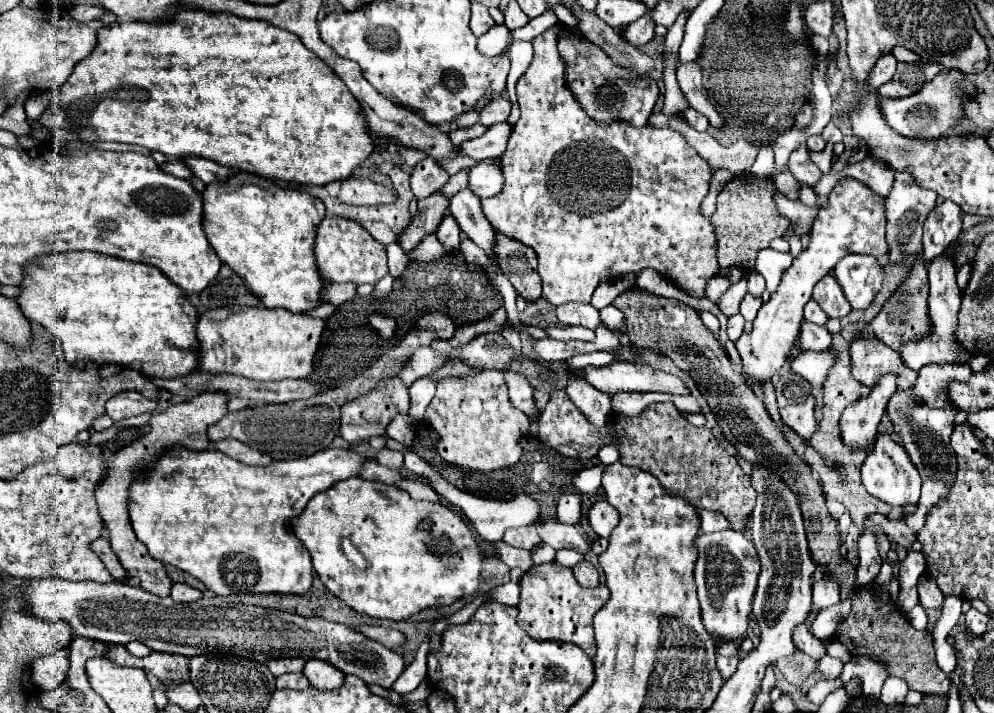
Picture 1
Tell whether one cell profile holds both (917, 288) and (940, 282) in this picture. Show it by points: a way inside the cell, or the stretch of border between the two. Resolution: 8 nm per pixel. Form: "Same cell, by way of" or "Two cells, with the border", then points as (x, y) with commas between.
Two cells, with the border (899, 352), (901, 347), (906, 345), (906, 342), (918, 342), (920, 338), (925, 338), (931, 332), (928, 306), (928, 296), (930, 293), (928, 265)

